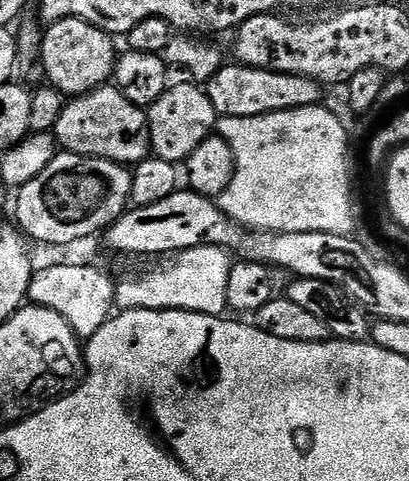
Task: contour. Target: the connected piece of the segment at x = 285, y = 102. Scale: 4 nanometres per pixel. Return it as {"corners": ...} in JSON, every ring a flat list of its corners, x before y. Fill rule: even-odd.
{"corners":[[237,63,223,64,204,88,219,117,259,117,280,111,292,111,319,104,323,86,304,75,284,75,267,69,253,69]]}

